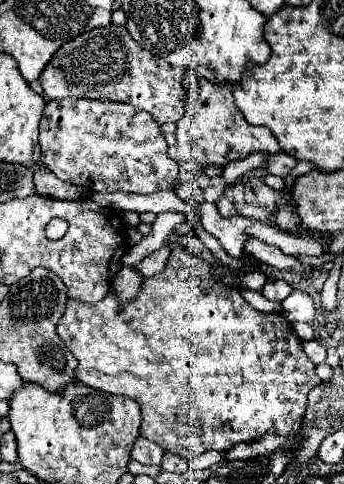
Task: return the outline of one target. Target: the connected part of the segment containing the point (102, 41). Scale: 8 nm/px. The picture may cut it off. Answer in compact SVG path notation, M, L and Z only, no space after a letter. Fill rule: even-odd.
M110 23L96 31L88 31L68 41L56 55L52 63L44 67L40 75L40 85L46 99L64 97L84 97L84 99L108 99L130 103L142 111L148 111L158 123L178 121L184 115L184 69L174 67L150 51L142 49L126 31L126 27Z

